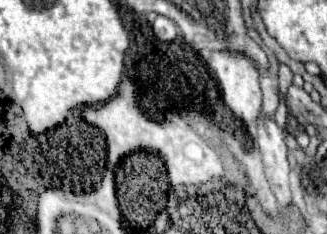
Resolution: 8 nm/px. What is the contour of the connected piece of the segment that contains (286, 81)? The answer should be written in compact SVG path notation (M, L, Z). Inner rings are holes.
M280 64L279 72L278 72L278 89L279 89L279 97L281 99L285 98L285 95L292 84L293 73L291 69L284 65Z

